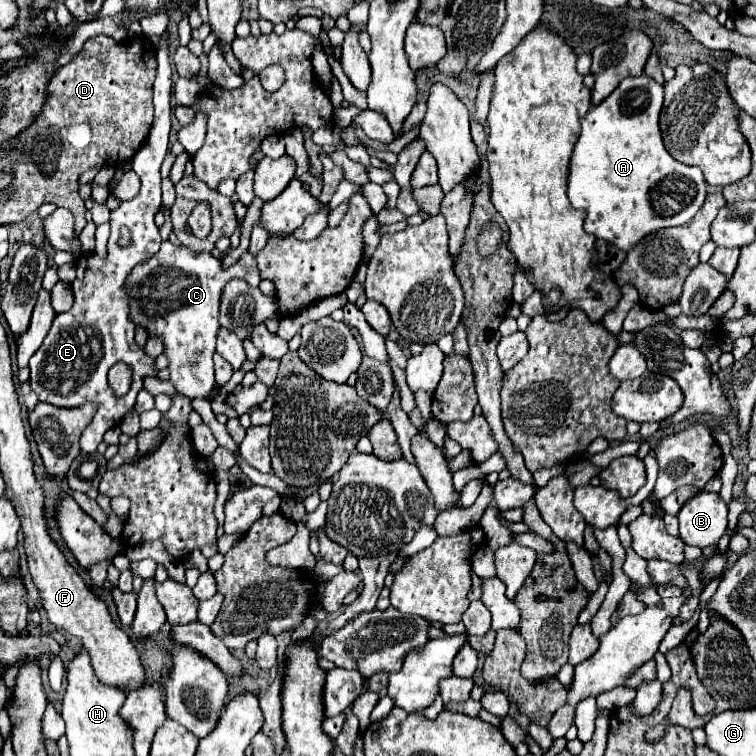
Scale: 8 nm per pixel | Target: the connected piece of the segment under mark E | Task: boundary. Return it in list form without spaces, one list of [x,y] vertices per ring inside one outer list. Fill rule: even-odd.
[[[167,34],[161,36],[155,56],[157,56],[157,76],[153,86],[155,118],[153,118],[147,144],[133,158],[133,170],[141,178],[141,190],[133,200],[121,202],[119,208],[111,212],[111,236],[107,242],[107,256],[101,258],[95,252],[89,252],[75,262],[77,278],[71,282],[75,302],[71,310],[55,316],[53,326],[49,334],[45,336],[41,348],[29,360],[29,370],[31,370],[29,384],[33,392],[39,396],[39,402],[49,402],[61,408],[73,408],[85,402],[97,404],[95,418],[89,422],[89,426],[83,430],[79,438],[83,452],[95,452],[99,442],[103,440],[103,434],[109,428],[117,426],[123,420],[123,416],[135,406],[135,398],[139,390],[143,388],[143,378],[159,374],[159,370],[155,368],[155,358],[147,356],[145,350],[135,344],[135,338],[133,338],[135,324],[129,318],[129,300],[125,290],[125,280],[131,274],[131,270],[137,264],[153,258],[159,252],[163,242],[159,236],[159,228],[153,222],[153,216],[161,208],[159,168],[167,154],[167,146],[169,146],[167,142],[169,142],[169,130],[171,130],[169,98],[173,88],[173,78],[171,78],[173,72],[171,72],[171,62],[167,54]],[[121,226],[127,226],[131,230],[133,244],[129,248],[117,246]],[[115,362],[127,362],[133,368],[133,384],[125,396],[115,396],[109,384],[97,386],[97,382],[107,382],[107,372]]]

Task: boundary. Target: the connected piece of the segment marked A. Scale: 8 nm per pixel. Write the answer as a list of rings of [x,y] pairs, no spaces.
[[[641,76],[625,78],[599,106],[593,106],[581,120],[581,136],[575,144],[569,168],[569,202],[585,210],[587,232],[615,244],[621,250],[633,248],[647,232],[681,226],[689,222],[703,206],[707,182],[695,166],[685,166],[665,150],[659,130],[659,112],[663,104],[663,86]]]

